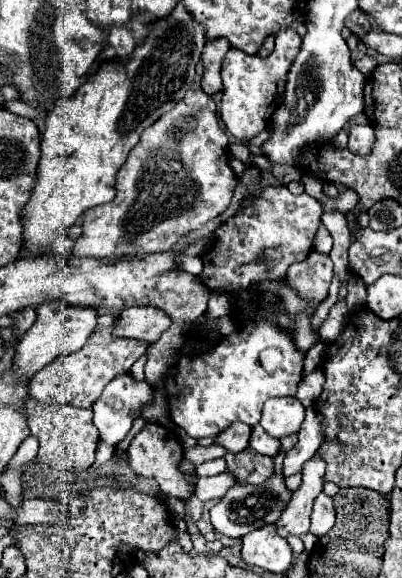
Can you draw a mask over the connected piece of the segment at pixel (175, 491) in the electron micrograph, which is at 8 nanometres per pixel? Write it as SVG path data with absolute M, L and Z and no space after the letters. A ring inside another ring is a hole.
M147 423L141 429L141 433L137 433L133 437L127 453L129 453L129 467L131 467L131 471L135 475L141 475L141 477L147 477L147 479L155 479L159 489L161 489L161 493L175 495L177 499L187 499L191 495L189 483L183 479L181 471L177 469L177 463L183 457L183 447L171 433L169 433L169 441L167 441L165 427L155 425L155 423Z

